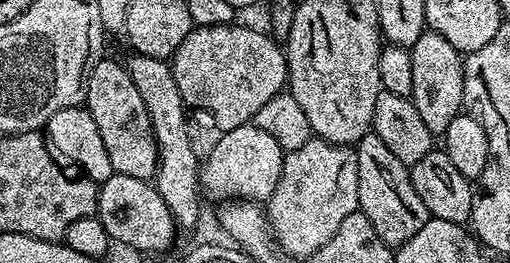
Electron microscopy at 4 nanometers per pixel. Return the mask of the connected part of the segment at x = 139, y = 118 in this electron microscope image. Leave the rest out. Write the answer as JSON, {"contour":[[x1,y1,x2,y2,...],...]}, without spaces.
{"contour":[[102,59,87,73,87,112,91,114,93,121,97,121,97,129,101,129,101,141,105,141,105,149,109,152,109,161,115,174,154,180,155,172,159,170,159,150,145,101,141,101,141,93,137,93,137,85,133,85,133,77,129,77,122,62]]}

